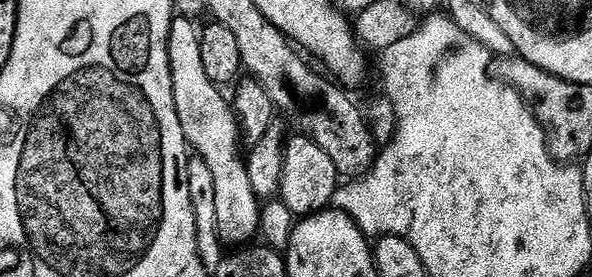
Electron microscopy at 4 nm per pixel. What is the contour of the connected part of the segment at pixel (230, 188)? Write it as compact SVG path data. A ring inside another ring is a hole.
M181 16L174 17L167 36L167 59L172 71L175 114L181 128L182 139L207 166L215 188L215 210L212 225L220 240L225 244L243 246L249 238L256 237L261 213L259 200L251 188L245 172L245 162L239 156L238 117L232 105L218 93L218 85L212 83L201 67L201 36L192 22ZM193 66L192 72L181 70Z

